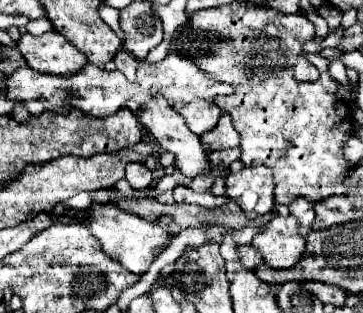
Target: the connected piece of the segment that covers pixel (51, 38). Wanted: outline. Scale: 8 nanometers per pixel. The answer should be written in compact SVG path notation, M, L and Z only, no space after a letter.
M49 31L37 37L33 37L31 33L23 33L17 41L17 49L25 57L27 65L41 73L77 73L87 65L85 53L75 49L57 31Z

